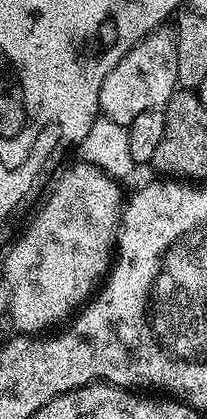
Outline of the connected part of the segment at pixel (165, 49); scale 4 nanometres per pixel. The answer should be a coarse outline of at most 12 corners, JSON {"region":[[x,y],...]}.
{"region":[[173,31],[147,34],[100,83],[100,114],[129,126],[177,93]]}

